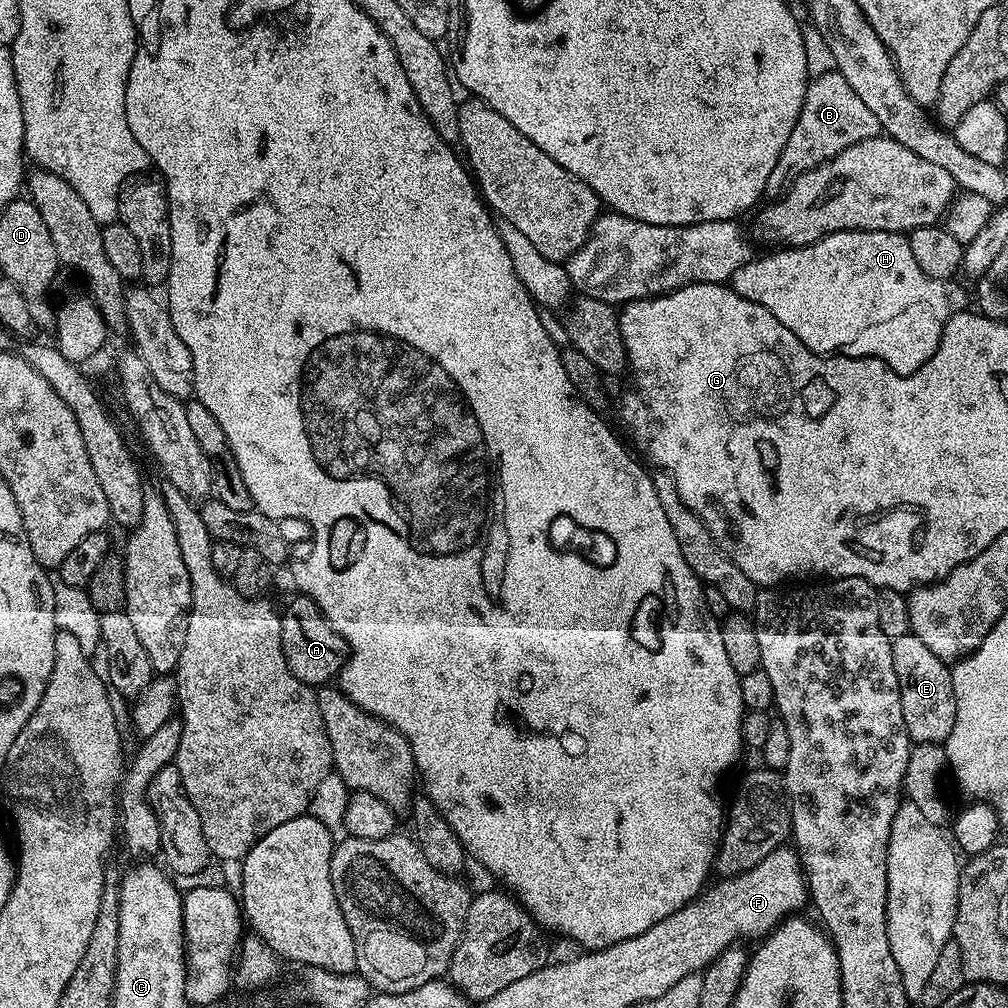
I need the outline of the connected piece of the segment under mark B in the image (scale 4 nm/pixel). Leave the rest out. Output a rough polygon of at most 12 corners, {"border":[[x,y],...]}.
{"border":[[840,72],[809,83],[764,196],[879,136]]}

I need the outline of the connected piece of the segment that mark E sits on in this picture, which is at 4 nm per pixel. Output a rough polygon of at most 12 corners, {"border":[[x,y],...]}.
{"border":[[911,634],[892,641],[912,744],[956,725],[952,670]]}

